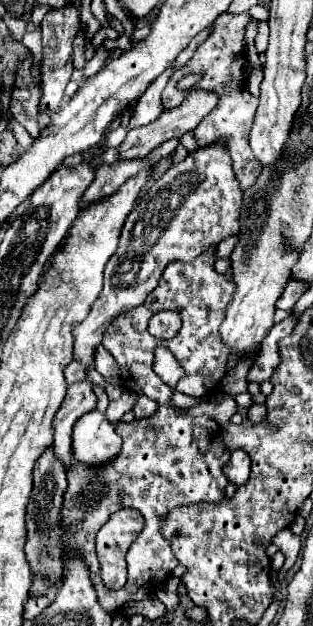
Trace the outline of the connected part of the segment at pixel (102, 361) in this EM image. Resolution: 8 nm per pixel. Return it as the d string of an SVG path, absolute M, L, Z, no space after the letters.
M101 345L97 347L97 355L95 355L95 369L105 377L105 379L117 379L119 377L119 365L113 359L113 355Z

